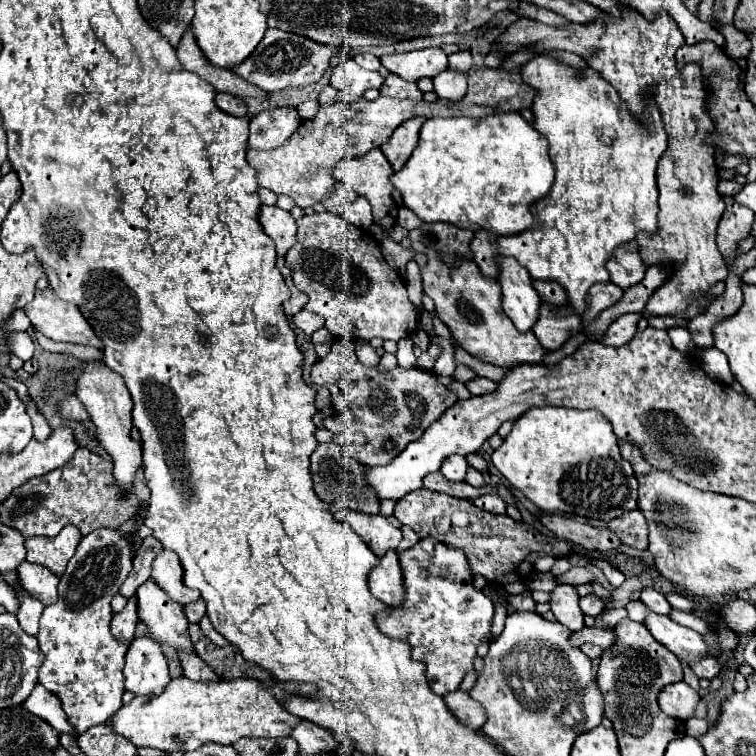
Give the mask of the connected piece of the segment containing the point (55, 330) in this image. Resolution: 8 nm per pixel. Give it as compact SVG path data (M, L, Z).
M51 287L37 289L33 301L27 303L23 311L31 325L53 341L71 341L103 349L101 339L95 335L81 311L71 303L63 303Z

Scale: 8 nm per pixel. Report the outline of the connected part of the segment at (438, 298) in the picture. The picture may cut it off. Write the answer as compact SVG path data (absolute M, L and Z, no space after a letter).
M427 249L425 255L427 263L421 267L423 291L435 301L439 319L451 329L453 337L465 351L499 367L515 367L521 363L533 365L541 361L545 349L541 349L537 337L531 331L519 333L511 319L503 313L497 281L483 277L471 259L457 257L455 265L447 265L435 249Z

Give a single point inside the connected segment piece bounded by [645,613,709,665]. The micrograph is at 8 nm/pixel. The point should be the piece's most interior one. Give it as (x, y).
(688, 645)

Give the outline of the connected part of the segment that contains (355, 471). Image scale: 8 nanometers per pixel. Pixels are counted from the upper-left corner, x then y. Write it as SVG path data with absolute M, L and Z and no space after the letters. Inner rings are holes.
M321 443L313 455L311 455L311 475L313 475L313 489L321 501L331 503L331 511L339 509L355 509L363 513L379 513L379 499L365 489L363 481L363 469L357 461L351 457L345 457L341 453L341 447L337 443Z

